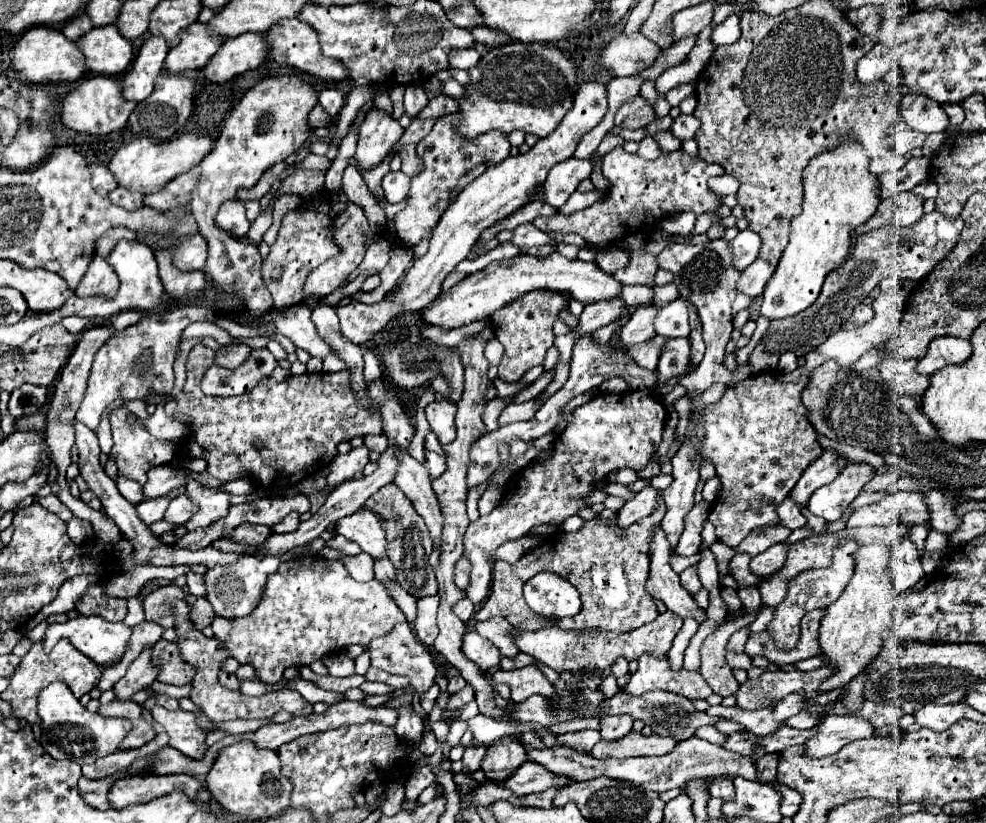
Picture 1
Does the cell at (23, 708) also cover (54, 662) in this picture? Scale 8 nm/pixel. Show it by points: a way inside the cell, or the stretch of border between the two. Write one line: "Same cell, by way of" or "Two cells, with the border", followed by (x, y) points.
Same cell, by way of (19, 704)

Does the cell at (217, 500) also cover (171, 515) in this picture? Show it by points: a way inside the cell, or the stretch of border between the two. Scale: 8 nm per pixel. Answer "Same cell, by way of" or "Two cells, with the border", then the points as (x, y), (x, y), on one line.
Two cells, with the border (184, 525), (200, 509), (199, 504), (194, 502), (185, 493)

